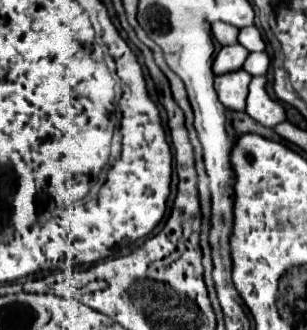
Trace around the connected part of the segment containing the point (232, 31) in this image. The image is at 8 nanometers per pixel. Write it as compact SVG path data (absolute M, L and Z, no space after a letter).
M214 22L212 24L212 34L222 46L226 46L226 44L238 44L240 30L232 24L226 24L226 22Z

